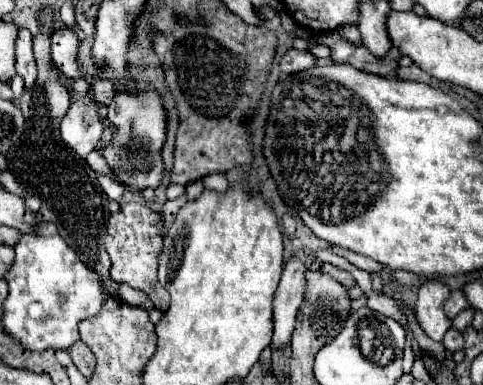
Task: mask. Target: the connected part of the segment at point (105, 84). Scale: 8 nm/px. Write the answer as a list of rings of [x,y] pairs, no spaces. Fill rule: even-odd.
[[[96,80],[96,82],[92,84],[92,87],[95,100],[108,106],[114,97],[112,83],[109,80]]]

